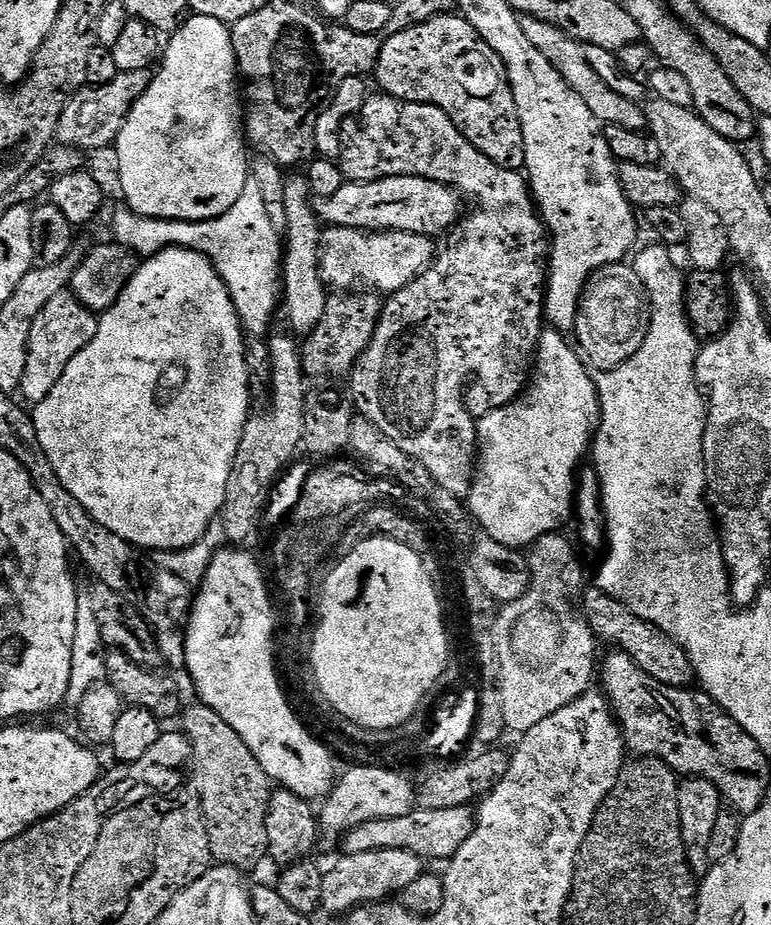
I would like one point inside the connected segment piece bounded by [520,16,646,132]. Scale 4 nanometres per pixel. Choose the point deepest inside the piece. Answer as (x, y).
(567, 55)

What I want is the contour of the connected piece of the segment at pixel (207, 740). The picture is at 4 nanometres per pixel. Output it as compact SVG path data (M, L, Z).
M199 702L193 703L193 708L185 707L182 712L184 720L183 735L187 736L189 744L194 749L194 764L200 767L200 796L198 792L198 808L204 813L208 823L208 837L213 861L217 865L245 870L260 864L268 856L268 839L266 838L266 814L268 803L274 788L268 779L266 770L254 758L250 746L242 742L239 734L228 725L212 708Z

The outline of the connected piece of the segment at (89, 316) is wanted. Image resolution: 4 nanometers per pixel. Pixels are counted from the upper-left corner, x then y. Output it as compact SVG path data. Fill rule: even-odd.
M65 294L50 298L50 302L46 302L46 310L38 314L33 322L33 329L30 330L26 372L22 376L19 395L24 395L23 399L29 405L41 404L46 394L50 394L50 390L58 386L58 378L66 374L66 366L70 366L77 354L90 346L94 334L98 334L99 325L97 313L81 304L76 295Z

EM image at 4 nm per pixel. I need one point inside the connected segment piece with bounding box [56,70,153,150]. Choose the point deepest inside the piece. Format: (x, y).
(94, 118)

